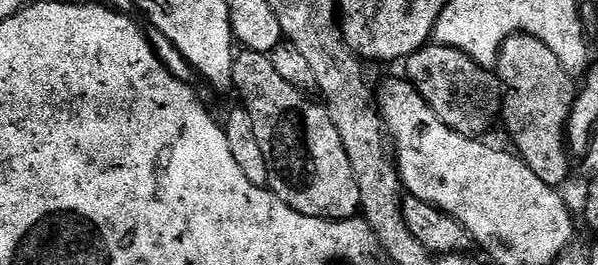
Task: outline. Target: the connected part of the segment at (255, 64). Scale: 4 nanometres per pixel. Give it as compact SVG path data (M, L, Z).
M250 49L234 56L233 89L241 96L240 104L251 119L251 127L255 127L259 151L263 151L263 160L267 162L267 187L277 198L287 203L291 211L299 211L299 215L311 215L315 219L350 221L361 213L359 183L355 183L355 171L351 171L351 159L347 159L347 151L343 151L343 139L339 139L339 131L324 104L291 87L291 83L271 67L269 54Z

